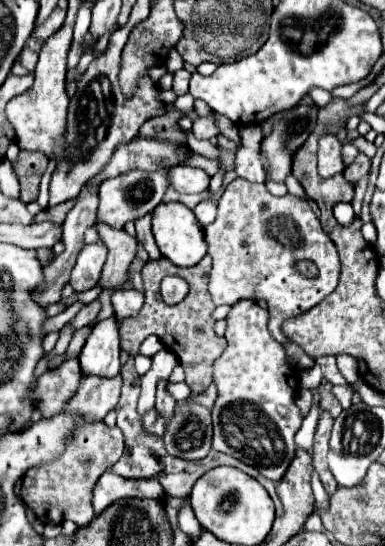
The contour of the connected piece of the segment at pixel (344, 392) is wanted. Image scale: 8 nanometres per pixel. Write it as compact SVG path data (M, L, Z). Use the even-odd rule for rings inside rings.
M344 384L344 386L334 386L332 390L334 390L336 398L340 400L342 408L348 408L348 406L352 404L352 396L356 394L356 388L354 388L352 384Z

